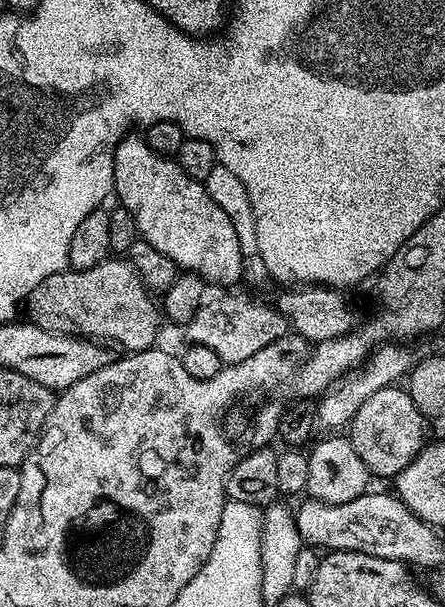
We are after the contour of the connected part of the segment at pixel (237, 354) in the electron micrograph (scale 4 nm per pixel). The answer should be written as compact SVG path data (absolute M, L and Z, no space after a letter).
M218 297L207 300L196 311L196 315L185 326L184 333L196 345L212 347L212 351L226 365L237 365L238 362L255 355L256 351L268 347L276 340L287 336L288 322L273 304L265 305L262 301L253 301L250 297Z

